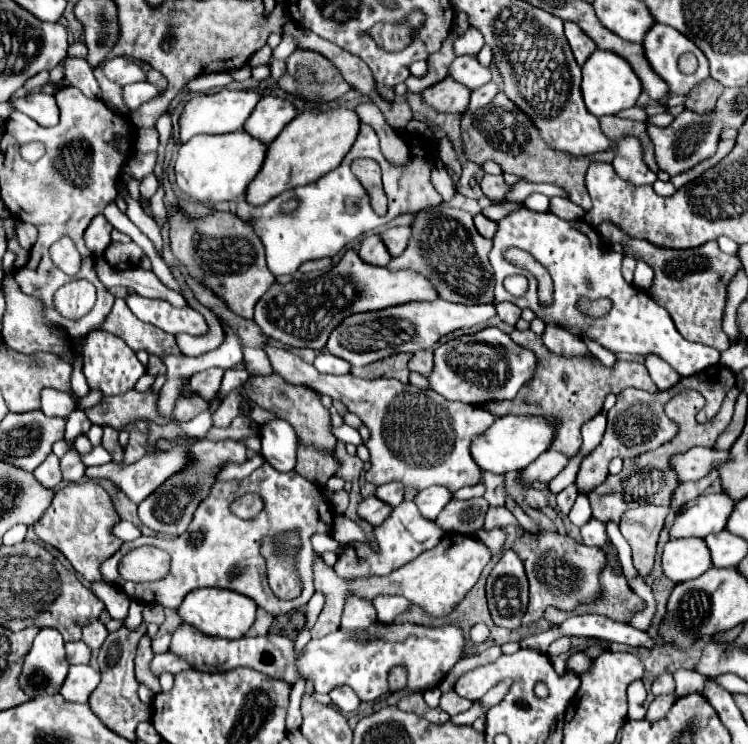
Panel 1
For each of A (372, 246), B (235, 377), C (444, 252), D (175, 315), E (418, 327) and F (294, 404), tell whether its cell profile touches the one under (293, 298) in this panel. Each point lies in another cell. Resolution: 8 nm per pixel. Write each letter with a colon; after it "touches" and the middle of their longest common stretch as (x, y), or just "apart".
A: touches (369, 262)
B: apart
C: touches (421, 275)
D: apart
E: touches (375, 310)
F: apart

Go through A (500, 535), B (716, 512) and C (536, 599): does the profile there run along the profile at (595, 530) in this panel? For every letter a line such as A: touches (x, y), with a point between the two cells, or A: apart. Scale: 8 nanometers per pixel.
A: apart
B: apart
C: touches (597, 547)

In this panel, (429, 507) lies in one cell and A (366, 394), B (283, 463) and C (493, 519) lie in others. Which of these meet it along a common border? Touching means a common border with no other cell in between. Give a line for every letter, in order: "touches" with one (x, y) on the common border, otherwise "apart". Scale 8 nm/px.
A: touches (437, 485)
B: apart
C: apart

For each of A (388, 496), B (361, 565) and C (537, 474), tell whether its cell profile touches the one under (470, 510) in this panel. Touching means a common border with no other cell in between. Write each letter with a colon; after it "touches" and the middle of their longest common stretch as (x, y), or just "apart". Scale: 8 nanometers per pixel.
A: apart
B: touches (440, 527)
C: apart

